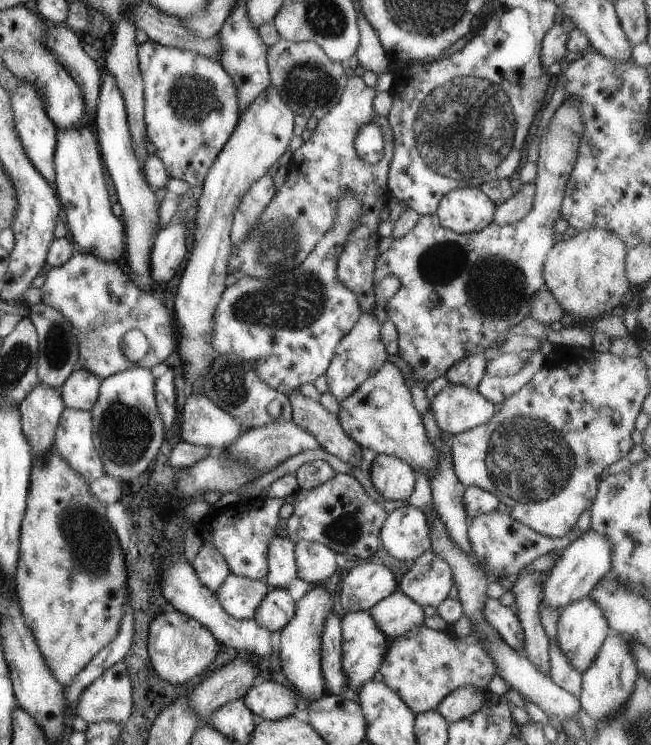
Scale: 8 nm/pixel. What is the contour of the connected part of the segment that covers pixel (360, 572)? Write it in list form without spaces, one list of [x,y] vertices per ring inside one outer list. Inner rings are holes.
[[[363,562],[348,567],[340,580],[341,605],[344,613],[368,611],[377,602],[398,590],[399,575],[394,567]]]

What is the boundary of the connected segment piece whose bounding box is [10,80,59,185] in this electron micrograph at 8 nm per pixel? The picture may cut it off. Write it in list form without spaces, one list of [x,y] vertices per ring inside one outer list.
[[[26,80],[17,84],[16,90],[10,93],[11,107],[15,120],[15,129],[22,143],[26,156],[36,167],[36,170],[52,185],[55,183],[54,151],[58,140],[59,130],[47,115],[44,106],[44,96],[40,96],[37,88]]]

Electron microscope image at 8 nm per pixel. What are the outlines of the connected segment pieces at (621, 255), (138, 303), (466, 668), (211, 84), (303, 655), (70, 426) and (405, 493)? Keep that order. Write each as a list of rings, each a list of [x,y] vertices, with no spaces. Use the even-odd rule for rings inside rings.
[[[590,227],[589,229],[578,231],[578,234],[568,238],[568,240],[562,240],[555,243],[555,245],[548,251],[546,255],[545,263],[543,264],[543,277],[545,278],[546,288],[551,290],[551,293],[557,298],[558,304],[563,308],[563,312],[567,312],[576,318],[580,318],[581,322],[592,322],[594,319],[600,318],[601,316],[611,313],[616,306],[622,304],[624,295],[630,292],[629,280],[627,279],[627,272],[625,269],[625,258],[629,248],[623,241],[619,234],[611,232],[611,230],[603,229],[602,227]]]
[[[78,253],[74,254],[65,265],[52,267],[49,271],[46,271],[46,282],[40,288],[42,303],[58,310],[60,314],[70,319],[71,325],[74,326],[79,340],[79,365],[81,368],[89,370],[102,380],[136,366],[150,369],[152,366],[164,362],[177,344],[176,338],[174,338],[177,327],[175,326],[175,319],[172,318],[172,312],[166,312],[166,306],[160,300],[152,298],[152,294],[146,291],[140,292],[140,288],[134,283],[132,284],[128,274],[129,271],[123,265],[104,262],[92,253]],[[133,328],[141,330],[147,336],[150,344],[146,356],[138,364],[129,361],[123,353],[122,337]]]
[[[422,624],[412,627],[406,634],[390,641],[387,653],[373,679],[376,682],[383,682],[395,690],[408,708],[417,715],[426,711],[436,711],[442,699],[461,686],[472,685],[483,691],[487,690],[488,683],[495,674],[497,674],[495,662],[491,655],[483,649],[481,635],[476,630],[473,630],[468,636],[458,637],[450,636],[446,630],[432,630]]]
[[[148,40],[138,46],[137,55],[144,85],[147,140],[156,146],[156,155],[164,161],[170,178],[184,180],[191,188],[202,188],[209,168],[231,138],[240,116],[236,85],[219,60],[192,51]]]
[[[317,584],[297,601],[294,616],[281,630],[278,650],[282,660],[282,670],[286,678],[294,685],[293,690],[300,692],[310,701],[328,693],[321,665],[321,638],[326,617],[332,613],[334,599],[323,584]]]
[[[65,407],[53,444],[64,460],[88,482],[106,474],[102,458],[93,441],[93,432],[90,411]]]
[[[380,453],[367,468],[372,484],[385,500],[408,501],[416,482],[413,466],[400,457]]]

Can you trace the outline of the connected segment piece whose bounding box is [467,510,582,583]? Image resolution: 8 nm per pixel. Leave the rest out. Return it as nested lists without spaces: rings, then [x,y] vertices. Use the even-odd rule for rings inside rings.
[[[496,510],[476,515],[470,520],[467,531],[472,543],[473,554],[477,560],[483,564],[490,575],[504,577],[511,583],[515,582],[520,570],[534,562],[536,558],[554,550],[562,552],[572,541],[582,535],[580,531],[570,531],[558,538],[544,536],[518,522],[509,514],[501,514]]]

